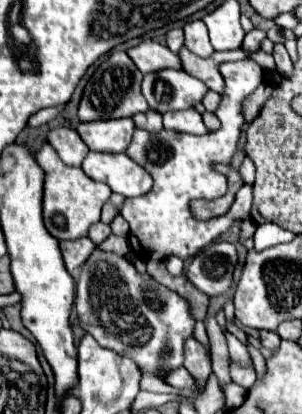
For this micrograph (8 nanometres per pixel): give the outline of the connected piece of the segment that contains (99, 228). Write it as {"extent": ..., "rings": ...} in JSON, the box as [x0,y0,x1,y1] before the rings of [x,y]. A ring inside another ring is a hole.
{"extent":[89,223,111,245],"rings":[[[95,223],[95,225],[91,225],[91,229],[89,229],[89,239],[91,239],[95,245],[99,245],[101,241],[105,241],[109,235],[111,235],[111,227],[105,225],[105,223]]]}

